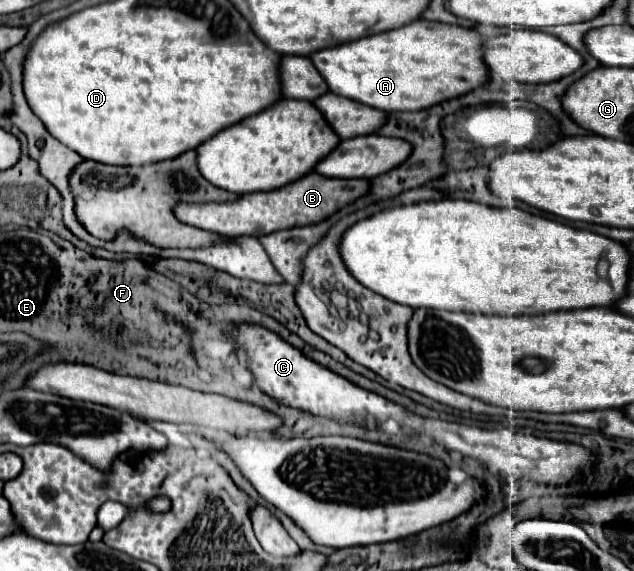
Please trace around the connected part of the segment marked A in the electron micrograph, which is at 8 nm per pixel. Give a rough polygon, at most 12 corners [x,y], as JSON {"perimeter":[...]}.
{"perimeter":[[419,19],[311,55],[337,95],[421,111],[491,81],[475,29]]}

